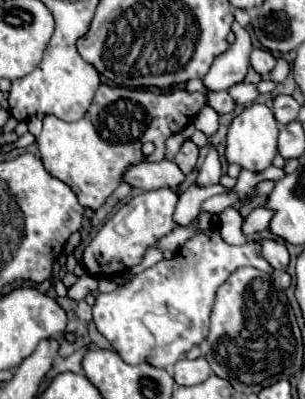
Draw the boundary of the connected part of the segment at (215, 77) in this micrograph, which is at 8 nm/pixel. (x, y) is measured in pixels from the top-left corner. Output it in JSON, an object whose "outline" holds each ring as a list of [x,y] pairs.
{"outline":[[[236,21],[232,24],[232,31],[236,33],[236,41],[232,47],[222,53],[218,59],[214,59],[210,71],[202,79],[204,87],[208,91],[224,91],[230,89],[232,85],[240,83],[246,77],[248,65],[250,65],[250,35],[246,33],[244,27],[240,27]]]}

